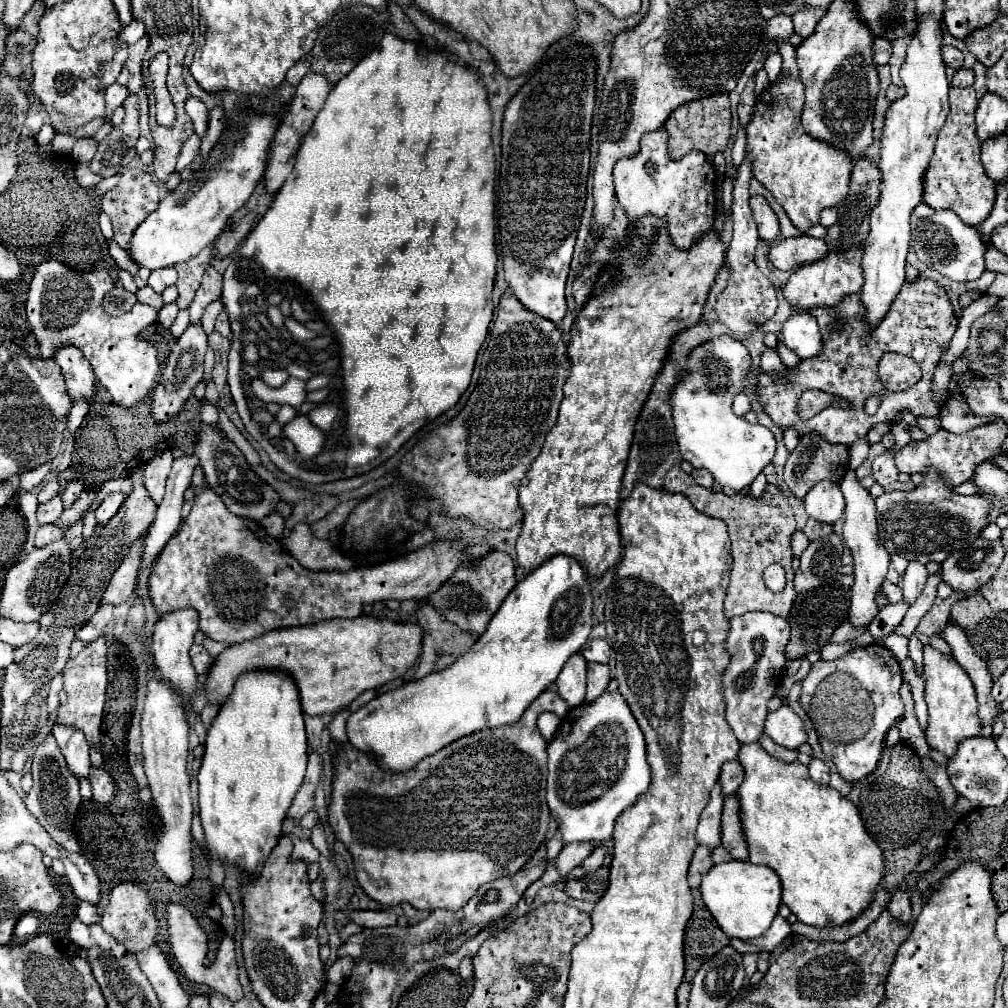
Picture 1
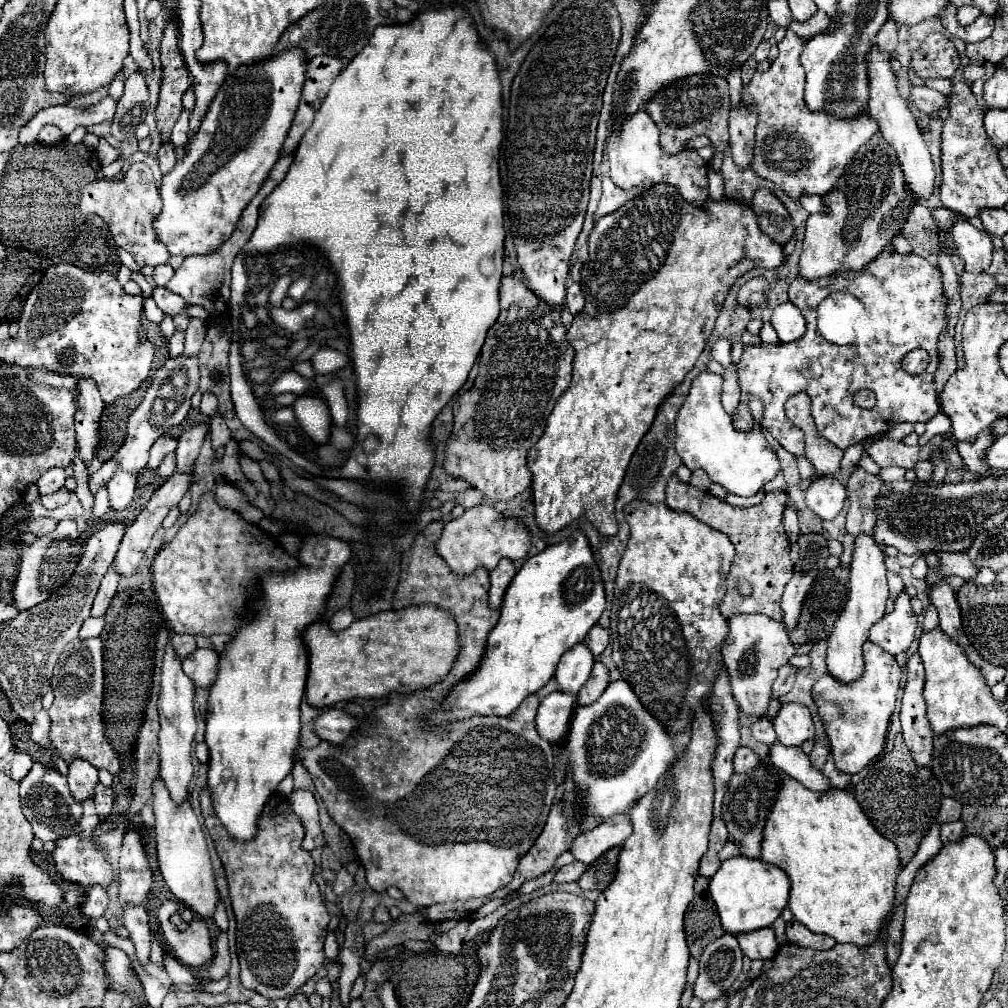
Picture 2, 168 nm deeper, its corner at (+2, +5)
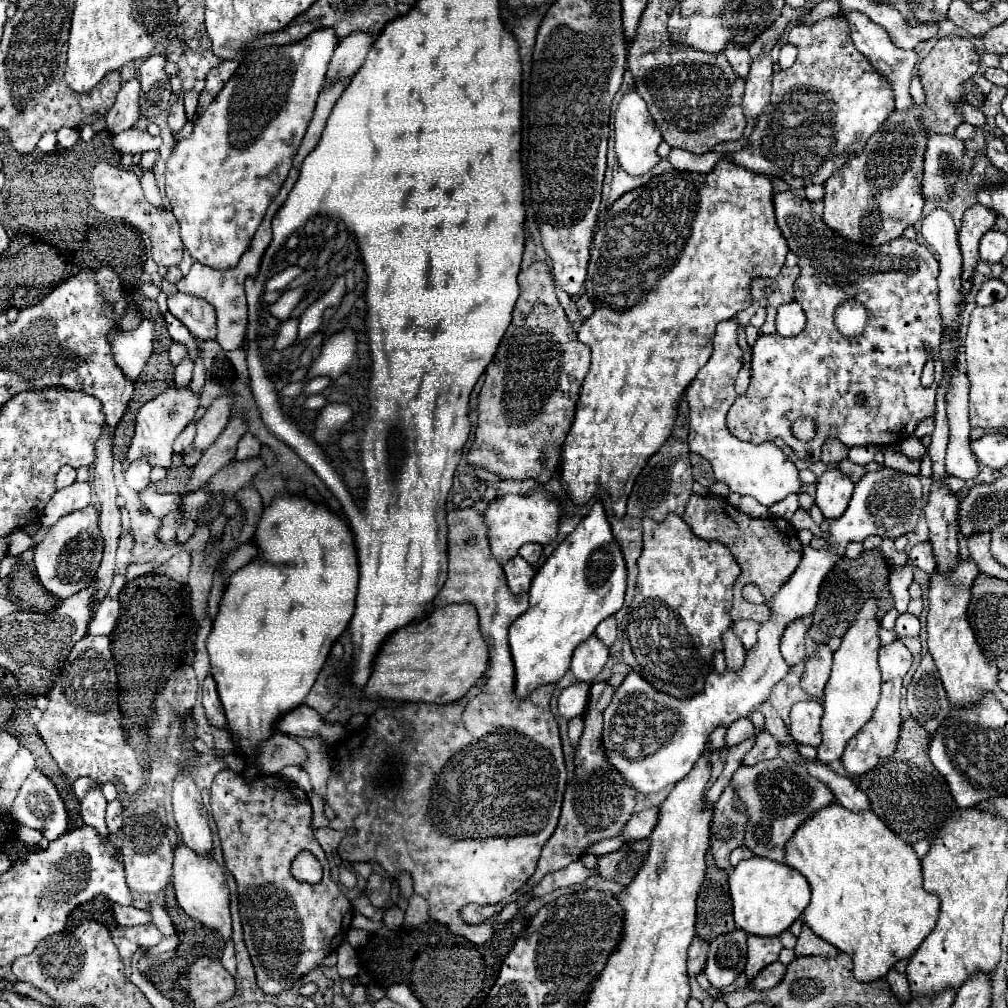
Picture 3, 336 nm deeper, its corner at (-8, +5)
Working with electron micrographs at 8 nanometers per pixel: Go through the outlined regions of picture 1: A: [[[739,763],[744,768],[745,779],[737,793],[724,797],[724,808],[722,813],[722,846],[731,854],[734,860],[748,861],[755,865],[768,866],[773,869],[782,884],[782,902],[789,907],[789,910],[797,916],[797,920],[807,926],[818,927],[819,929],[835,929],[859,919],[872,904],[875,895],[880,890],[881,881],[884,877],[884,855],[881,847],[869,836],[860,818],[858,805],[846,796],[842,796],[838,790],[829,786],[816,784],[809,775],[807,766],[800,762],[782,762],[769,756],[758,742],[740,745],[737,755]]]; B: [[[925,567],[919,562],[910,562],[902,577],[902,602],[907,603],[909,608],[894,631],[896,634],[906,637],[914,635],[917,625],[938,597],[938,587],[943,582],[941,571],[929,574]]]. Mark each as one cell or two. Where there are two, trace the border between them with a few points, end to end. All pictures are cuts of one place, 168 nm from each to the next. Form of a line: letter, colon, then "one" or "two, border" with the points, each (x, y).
A: two, border (736, 793), (739, 800), (742, 832), (748, 849), (748, 860)
B: two, border (929, 574), (922, 590), (909, 605)

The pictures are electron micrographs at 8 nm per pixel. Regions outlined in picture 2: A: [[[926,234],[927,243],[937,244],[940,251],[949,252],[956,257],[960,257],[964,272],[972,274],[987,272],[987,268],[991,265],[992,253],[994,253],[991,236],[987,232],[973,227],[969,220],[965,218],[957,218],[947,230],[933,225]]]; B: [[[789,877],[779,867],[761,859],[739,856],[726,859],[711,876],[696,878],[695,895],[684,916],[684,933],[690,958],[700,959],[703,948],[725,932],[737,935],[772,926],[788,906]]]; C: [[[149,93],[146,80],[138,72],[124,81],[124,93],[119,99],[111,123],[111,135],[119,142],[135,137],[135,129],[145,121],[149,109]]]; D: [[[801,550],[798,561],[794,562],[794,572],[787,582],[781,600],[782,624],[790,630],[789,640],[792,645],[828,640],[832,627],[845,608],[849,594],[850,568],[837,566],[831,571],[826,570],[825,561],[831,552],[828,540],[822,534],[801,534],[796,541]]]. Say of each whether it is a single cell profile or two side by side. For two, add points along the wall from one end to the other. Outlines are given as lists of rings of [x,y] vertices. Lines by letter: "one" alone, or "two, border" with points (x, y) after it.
A: one
B: two, border (710, 878), (707, 889), (714, 902), (720, 924), (726, 931)
C: one
D: two, border (826, 570), (822, 570), (809, 586), (796, 624), (792, 630)

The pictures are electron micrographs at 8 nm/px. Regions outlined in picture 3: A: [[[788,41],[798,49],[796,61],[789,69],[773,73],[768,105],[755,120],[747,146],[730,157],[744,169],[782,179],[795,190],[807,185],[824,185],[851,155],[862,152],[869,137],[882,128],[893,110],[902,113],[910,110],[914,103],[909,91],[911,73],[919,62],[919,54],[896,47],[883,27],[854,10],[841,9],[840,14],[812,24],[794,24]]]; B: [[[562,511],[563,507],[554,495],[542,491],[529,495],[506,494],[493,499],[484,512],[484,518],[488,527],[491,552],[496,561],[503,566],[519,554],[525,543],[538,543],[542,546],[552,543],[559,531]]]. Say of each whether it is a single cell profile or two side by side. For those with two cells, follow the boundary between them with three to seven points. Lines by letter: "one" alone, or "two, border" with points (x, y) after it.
A: two, border (839, 15), (847, 21), (850, 38), (854, 46), (890, 85), (895, 109)
B: one

